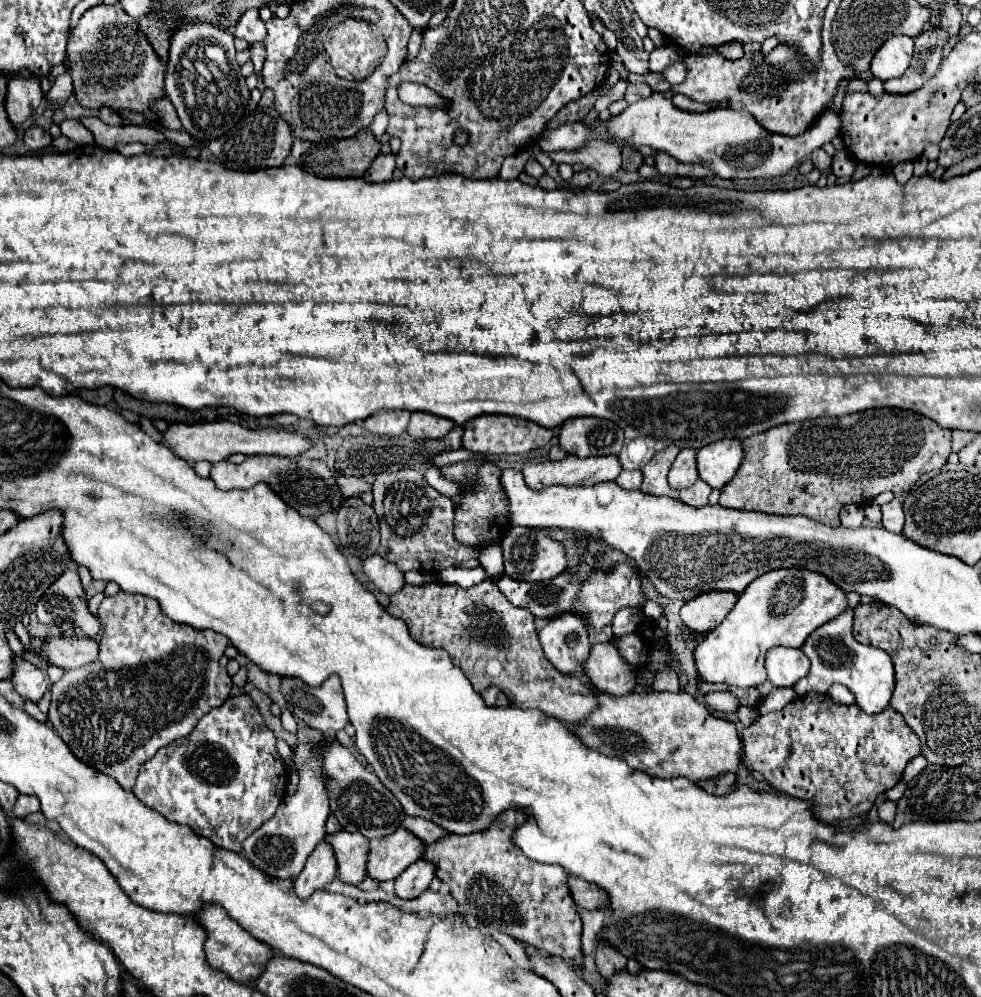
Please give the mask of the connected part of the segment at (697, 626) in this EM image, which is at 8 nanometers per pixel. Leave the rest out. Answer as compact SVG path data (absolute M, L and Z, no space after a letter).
M703 593L681 607L681 621L695 633L709 633L727 617L735 603L737 595L733 593Z

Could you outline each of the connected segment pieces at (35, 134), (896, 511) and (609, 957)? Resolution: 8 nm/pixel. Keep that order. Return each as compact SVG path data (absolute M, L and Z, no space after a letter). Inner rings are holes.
M29 127L27 131L25 131L25 135L23 135L23 141L25 141L25 145L29 147L29 149L33 149L33 151L39 151L39 149L43 149L43 147L47 147L49 143L51 143L51 135L43 129L43 127Z
M893 499L889 503L885 503L881 507L883 511L883 527L887 531L893 531L893 533L901 533L903 531L903 523L905 523L905 517L903 517L903 507L899 503L899 499Z
M599 943L595 951L595 963L597 963L599 975L607 981L619 971L625 971L627 967L627 959L621 953L617 953L613 947L609 947L607 943Z

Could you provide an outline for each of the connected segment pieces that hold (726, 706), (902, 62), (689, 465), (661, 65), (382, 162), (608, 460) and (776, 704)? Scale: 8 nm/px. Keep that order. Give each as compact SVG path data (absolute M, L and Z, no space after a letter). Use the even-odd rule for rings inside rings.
M713 691L713 693L707 693L707 705L711 705L717 711L731 713L731 711L739 709L739 699L729 691L723 691L723 693Z
M891 37L875 53L875 57L871 61L871 71L881 81L899 77L907 71L909 63L911 63L911 55L913 55L911 37Z
M681 449L671 471L669 471L669 485L675 489L687 489L693 485L699 475L697 475L697 459L695 459L695 449Z
M675 45L659 47L659 49L651 51L651 57L649 57L649 71L651 71L651 73L659 73L659 71L663 71L667 65L679 61L681 55L683 55L683 53L681 53L679 47L675 47Z
M387 153L387 155L377 155L377 159L373 161L373 165L369 167L369 171L365 173L365 181L369 183L383 183L383 181L391 181L393 179L393 169L395 169L395 155Z
M569 455L563 461L545 461L545 463L529 463L521 469L527 487L543 489L553 483L563 483L567 487L581 485L591 487L593 483L615 481L621 473L619 459L615 455L605 457L575 457Z
M777 687L777 689L769 691L769 693L761 699L761 703L757 705L757 709L759 709L761 715L771 713L771 711L779 711L779 709L783 709L787 703L791 703L795 697L797 697L797 695L795 695L793 689L781 689L781 687Z

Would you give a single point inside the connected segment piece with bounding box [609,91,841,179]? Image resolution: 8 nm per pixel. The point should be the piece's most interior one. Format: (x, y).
(731, 143)

